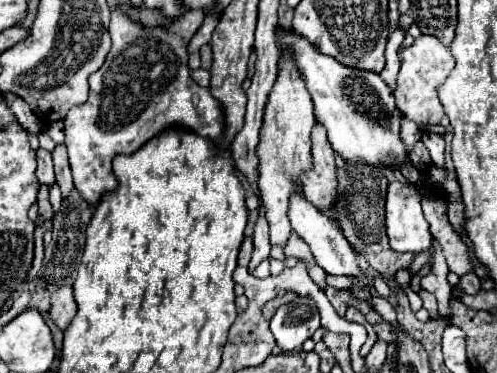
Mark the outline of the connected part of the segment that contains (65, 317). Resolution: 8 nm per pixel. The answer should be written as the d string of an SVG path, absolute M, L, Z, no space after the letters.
M62 286L50 298L50 318L56 322L60 330L64 330L74 316L76 316L76 302L72 286Z

